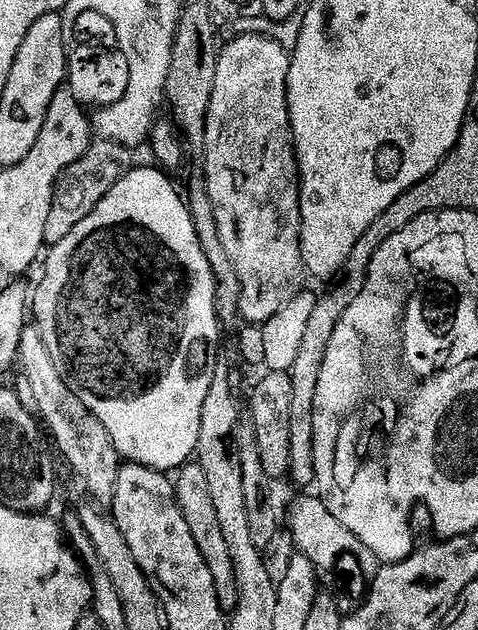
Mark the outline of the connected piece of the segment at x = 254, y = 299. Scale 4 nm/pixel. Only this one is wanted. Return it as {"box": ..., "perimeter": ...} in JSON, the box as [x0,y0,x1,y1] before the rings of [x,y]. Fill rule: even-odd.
{"box":[206,35,302,325],"perimeter":[[[239,35],[221,48],[216,85],[206,118],[206,192],[216,213],[224,250],[242,286],[241,318],[250,325],[265,325],[284,313],[302,291],[302,210],[298,154],[294,148],[288,109],[288,73],[291,52],[259,35]]]}

